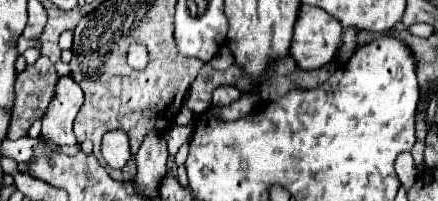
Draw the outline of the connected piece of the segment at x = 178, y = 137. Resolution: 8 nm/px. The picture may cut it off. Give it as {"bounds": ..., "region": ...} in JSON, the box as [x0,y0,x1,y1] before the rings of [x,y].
{"bounds":[165,124,193,154],"region":[[[173,124],[173,128],[169,128],[169,132],[165,134],[165,142],[169,146],[169,154],[177,154],[179,146],[187,144],[191,140],[193,134],[193,126],[181,126],[181,124]]]}

